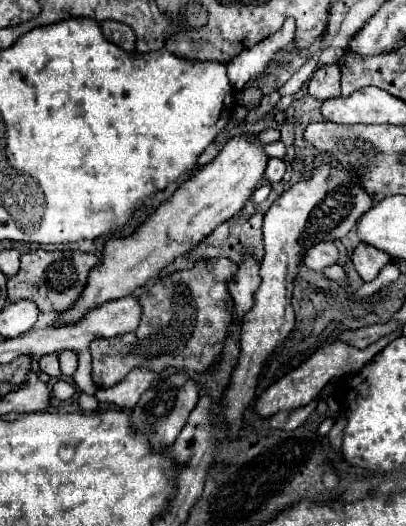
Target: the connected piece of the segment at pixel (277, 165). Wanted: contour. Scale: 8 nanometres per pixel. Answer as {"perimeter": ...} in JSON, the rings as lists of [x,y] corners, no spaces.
{"perimeter":[[[272,158],[272,160],[268,160],[268,164],[266,164],[264,178],[266,178],[268,182],[272,182],[272,184],[274,184],[274,182],[280,182],[280,180],[282,180],[284,172],[286,172],[286,164],[284,164],[284,160]]]}

